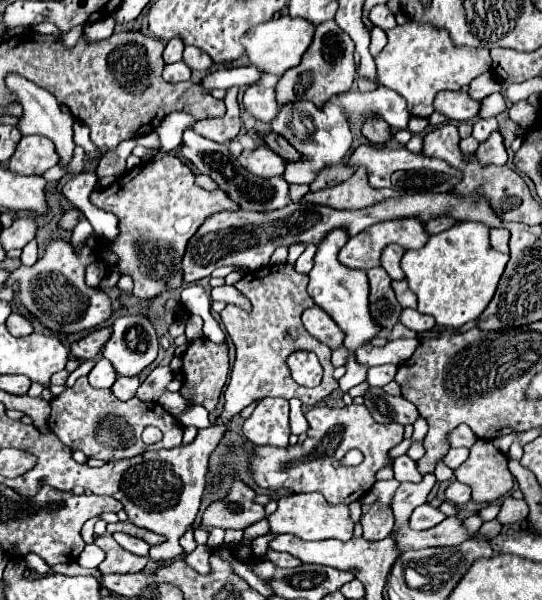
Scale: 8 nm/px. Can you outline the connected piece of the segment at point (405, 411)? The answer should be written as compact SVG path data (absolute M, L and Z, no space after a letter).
M373 388L363 394L365 406L377 422L399 422L399 424L413 424L419 416L417 408L407 402L403 396L389 396L383 388Z

